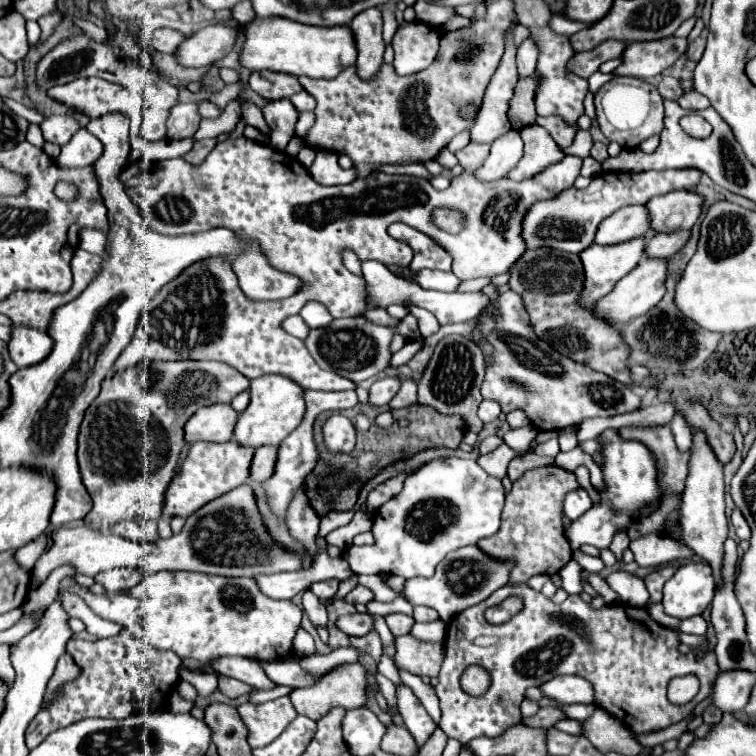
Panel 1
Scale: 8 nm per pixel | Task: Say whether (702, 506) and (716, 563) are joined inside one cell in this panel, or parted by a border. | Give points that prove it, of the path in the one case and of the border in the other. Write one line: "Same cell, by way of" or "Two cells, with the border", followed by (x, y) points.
Same cell, by way of (711, 534)

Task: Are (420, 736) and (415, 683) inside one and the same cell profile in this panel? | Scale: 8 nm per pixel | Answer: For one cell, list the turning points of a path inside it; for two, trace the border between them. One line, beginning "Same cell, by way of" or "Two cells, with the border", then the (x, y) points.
Two cells, with the border (401, 684), (413, 690), (413, 693), (420, 699), (420, 702), (435, 722), (437, 728)

